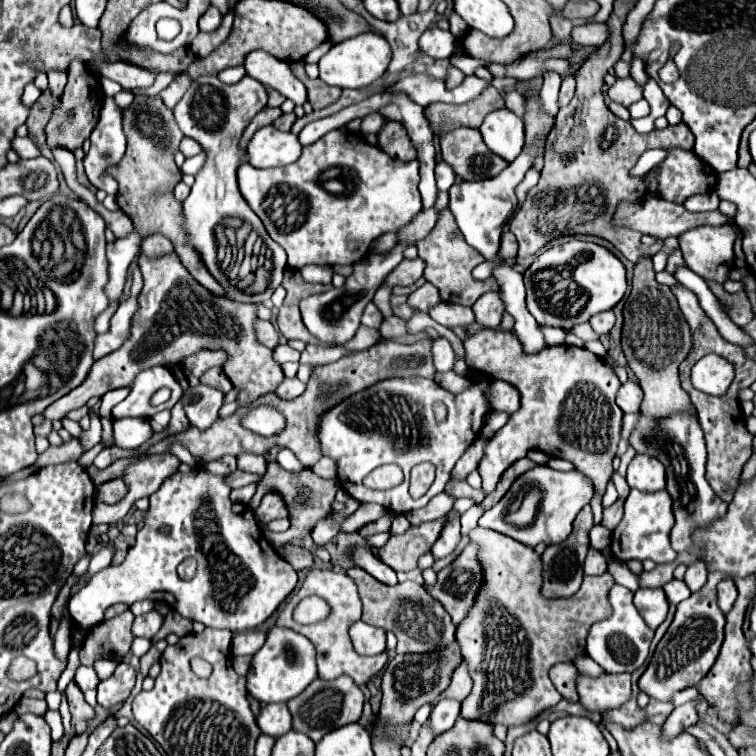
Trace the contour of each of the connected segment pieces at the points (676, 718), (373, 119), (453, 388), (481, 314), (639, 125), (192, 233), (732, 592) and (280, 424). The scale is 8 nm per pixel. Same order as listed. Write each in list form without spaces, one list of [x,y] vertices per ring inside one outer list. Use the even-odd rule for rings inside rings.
[[[698,696],[698,700],[692,700],[684,706],[678,706],[670,716],[668,720],[662,724],[662,730],[664,730],[664,738],[674,738],[676,734],[682,734],[688,726],[696,724],[698,722],[698,716],[696,716],[696,704],[704,700],[702,696]]]
[[[370,114],[370,116],[362,118],[360,132],[362,132],[364,136],[368,136],[368,134],[376,134],[376,130],[380,130],[382,124],[384,124],[384,116],[380,116],[380,114]]]
[[[446,372],[446,374],[436,374],[434,378],[442,388],[450,390],[450,392],[462,392],[470,386],[468,378],[460,378],[456,372]]]
[[[486,292],[478,298],[478,302],[472,306],[476,322],[484,328],[498,328],[502,314],[504,314],[504,302],[500,300],[498,292]]]
[[[646,116],[646,118],[642,118],[642,120],[630,120],[630,124],[632,124],[634,130],[640,132],[640,134],[648,134],[648,132],[654,130],[654,118],[652,118],[652,116]]]
[[[204,74],[200,78],[192,80],[192,84],[186,90],[184,98],[174,108],[176,122],[178,122],[180,130],[184,132],[184,136],[196,140],[202,146],[202,150],[206,152],[206,164],[196,174],[196,182],[190,190],[190,196],[184,200],[184,218],[186,218],[186,224],[188,224],[188,226],[184,226],[184,230],[188,234],[188,240],[192,242],[192,246],[202,254],[202,260],[208,266],[210,274],[218,282],[220,282],[220,275],[224,274],[217,264],[218,245],[214,241],[214,238],[216,238],[214,230],[224,218],[240,218],[240,220],[246,220],[248,224],[252,224],[254,230],[262,236],[264,243],[272,251],[272,276],[270,276],[266,292],[262,292],[262,294],[244,294],[244,292],[224,284],[224,290],[226,290],[228,298],[232,298],[236,302],[262,302],[262,300],[270,298],[270,294],[282,284],[282,274],[286,270],[284,250],[268,236],[268,232],[262,226],[260,218],[252,212],[248,202],[244,202],[244,198],[240,194],[240,188],[238,188],[238,182],[236,182],[236,170],[246,160],[246,152],[240,150],[242,132],[246,130],[248,122],[266,106],[266,100],[268,100],[268,96],[266,96],[264,86],[260,82],[256,82],[254,78],[244,76],[236,84],[224,84],[224,82],[218,80],[218,76]]]
[[[724,578],[720,584],[718,584],[718,606],[724,614],[728,614],[732,610],[732,604],[736,600],[736,586],[734,586],[734,580],[730,578]]]
[[[260,406],[260,408],[252,410],[248,416],[244,416],[242,424],[248,430],[254,430],[256,434],[272,436],[284,428],[284,416],[272,406]]]

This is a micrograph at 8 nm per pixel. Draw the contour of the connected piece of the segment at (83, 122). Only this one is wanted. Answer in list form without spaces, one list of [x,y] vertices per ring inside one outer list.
[[[72,62],[67,70],[67,84],[60,97],[60,106],[54,110],[52,120],[46,126],[48,146],[50,148],[62,146],[68,150],[80,148],[84,144],[84,140],[90,138],[90,134],[98,122],[102,102],[104,102],[104,92],[100,88],[100,82],[86,70],[86,66],[82,62]]]

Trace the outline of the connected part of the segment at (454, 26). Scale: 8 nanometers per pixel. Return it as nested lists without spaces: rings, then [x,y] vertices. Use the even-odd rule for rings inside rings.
[[[454,11],[449,17],[450,32],[456,37],[461,37],[468,29],[467,23]]]

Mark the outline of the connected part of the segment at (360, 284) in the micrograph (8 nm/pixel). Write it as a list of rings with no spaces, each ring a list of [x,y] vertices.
[[[398,244],[386,254],[370,254],[370,256],[366,256],[364,260],[354,264],[354,272],[346,278],[342,288],[332,288],[332,290],[324,292],[324,294],[314,294],[314,296],[304,298],[300,302],[300,310],[302,310],[302,320],[304,320],[306,328],[310,330],[310,334],[316,336],[320,342],[330,342],[330,344],[348,342],[356,334],[356,330],[360,326],[364,306],[372,300],[374,292],[384,282],[384,278],[402,262],[404,248],[406,248],[404,244]]]

